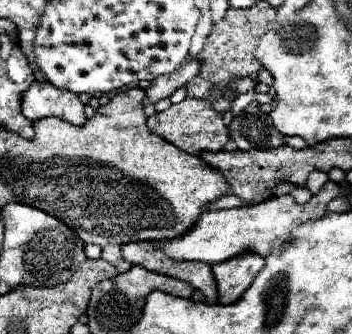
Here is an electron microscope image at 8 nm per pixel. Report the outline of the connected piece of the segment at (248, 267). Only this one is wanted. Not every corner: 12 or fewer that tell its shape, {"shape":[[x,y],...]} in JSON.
{"shape":[[240,254],[214,264],[218,302],[240,300],[264,258]]}

